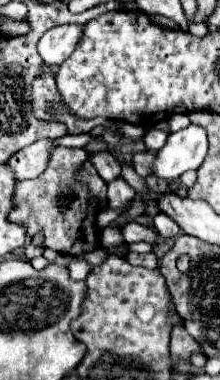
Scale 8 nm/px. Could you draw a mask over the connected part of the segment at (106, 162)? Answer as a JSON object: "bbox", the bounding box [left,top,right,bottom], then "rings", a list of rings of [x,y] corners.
{"bbox":[89,152,121,182],"rings":[[[103,152],[103,154],[91,154],[89,156],[93,166],[97,168],[99,176],[105,180],[105,182],[113,182],[115,178],[121,176],[121,164],[109,154],[109,152]]]}

